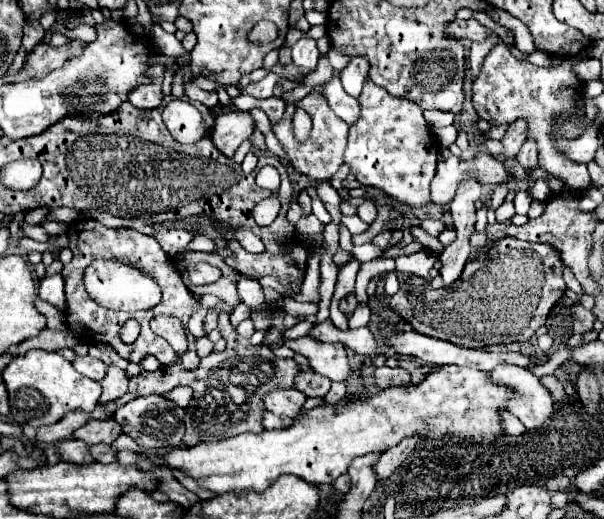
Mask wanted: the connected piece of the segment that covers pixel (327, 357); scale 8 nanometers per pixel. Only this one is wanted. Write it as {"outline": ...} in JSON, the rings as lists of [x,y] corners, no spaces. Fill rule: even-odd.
{"outline":[[[284,338],[284,346],[306,356],[310,360],[312,370],[330,380],[348,380],[352,374],[346,348],[340,342],[324,344],[312,338],[298,338],[298,340]]]}

